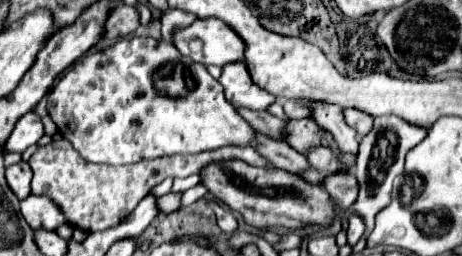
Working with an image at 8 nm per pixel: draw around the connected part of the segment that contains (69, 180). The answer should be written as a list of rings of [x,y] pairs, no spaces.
[[[66,139],[52,141],[46,147],[40,147],[30,157],[30,167],[34,171],[32,179],[32,193],[50,197],[66,215],[68,223],[72,227],[78,227],[86,233],[104,231],[114,225],[120,225],[150,193],[150,189],[158,183],[162,183],[166,177],[184,177],[198,173],[200,167],[208,165],[210,161],[224,161],[224,159],[242,159],[255,167],[265,168],[267,160],[254,151],[252,147],[220,147],[214,151],[204,151],[196,155],[170,155],[170,157],[158,157],[154,161],[140,161],[134,165],[98,165],[88,163]]]

